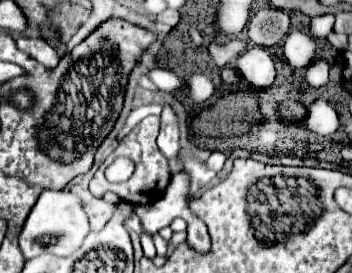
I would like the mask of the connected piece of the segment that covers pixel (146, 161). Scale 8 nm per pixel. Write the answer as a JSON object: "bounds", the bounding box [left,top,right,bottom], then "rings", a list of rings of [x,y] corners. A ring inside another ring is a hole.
{"bounds":[89,117,169,205],"rings":[[[147,117],[147,119],[143,119],[143,121],[119,143],[119,147],[113,151],[113,157],[125,155],[125,157],[129,157],[129,159],[135,163],[135,173],[133,173],[133,177],[131,177],[127,183],[121,183],[121,185],[109,183],[109,181],[105,179],[105,175],[103,175],[103,171],[105,171],[105,167],[107,167],[107,163],[109,163],[109,161],[105,161],[105,163],[97,169],[95,177],[91,179],[91,185],[89,185],[91,193],[93,193],[95,197],[103,197],[105,191],[115,191],[123,201],[129,201],[129,203],[133,203],[133,205],[141,205],[141,203],[149,203],[149,201],[151,201],[151,191],[153,191],[153,189],[165,189],[165,185],[169,183],[169,167],[167,167],[167,159],[161,157],[161,151],[157,149],[157,143],[155,143],[157,135],[159,135],[159,117]]]}

